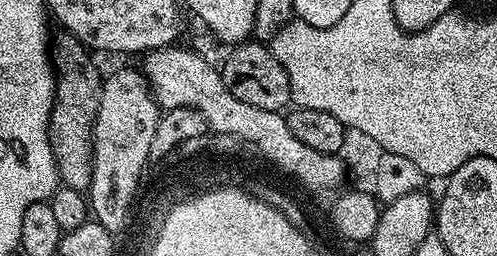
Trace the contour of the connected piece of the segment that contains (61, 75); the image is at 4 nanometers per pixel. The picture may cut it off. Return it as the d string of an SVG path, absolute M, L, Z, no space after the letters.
M64 30L58 33L51 40L51 63L57 77L49 119L51 154L55 158L58 181L66 188L88 193L92 180L93 127L99 114L103 73L92 60L90 49L71 33Z

